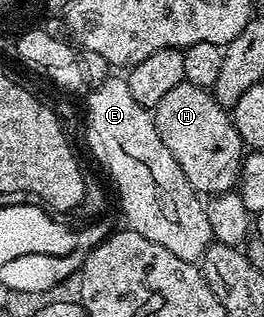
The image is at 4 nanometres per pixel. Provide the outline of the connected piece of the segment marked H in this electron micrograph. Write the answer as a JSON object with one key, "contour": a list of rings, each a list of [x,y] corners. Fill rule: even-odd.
{"contour":[[[185,82],[175,86],[160,98],[152,115],[164,146],[172,150],[172,158],[176,158],[180,170],[184,170],[184,178],[188,178],[195,192],[211,198],[229,192],[237,185],[242,172],[244,145],[231,113],[218,105],[207,89]]]}

